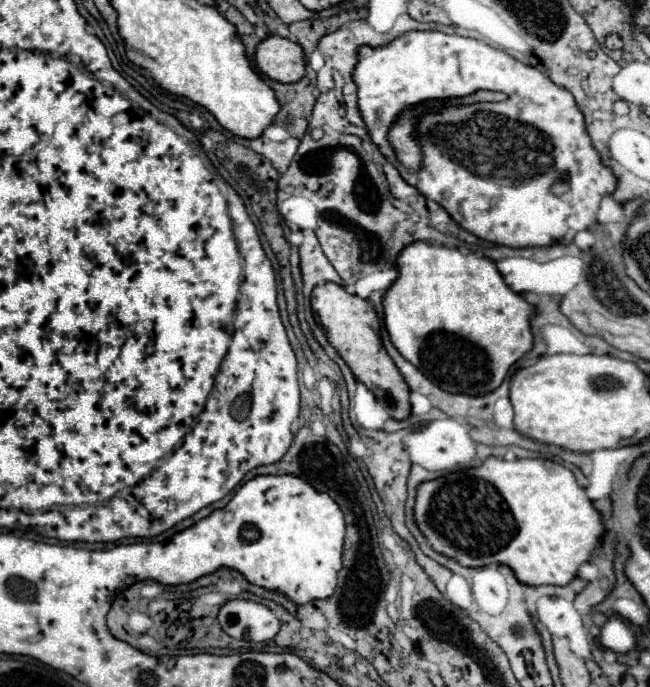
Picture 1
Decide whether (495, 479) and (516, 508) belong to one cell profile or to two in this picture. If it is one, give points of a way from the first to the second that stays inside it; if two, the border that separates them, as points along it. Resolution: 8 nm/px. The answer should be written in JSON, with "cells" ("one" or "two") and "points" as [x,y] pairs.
{"cells":"one","points":[[514,505]]}

